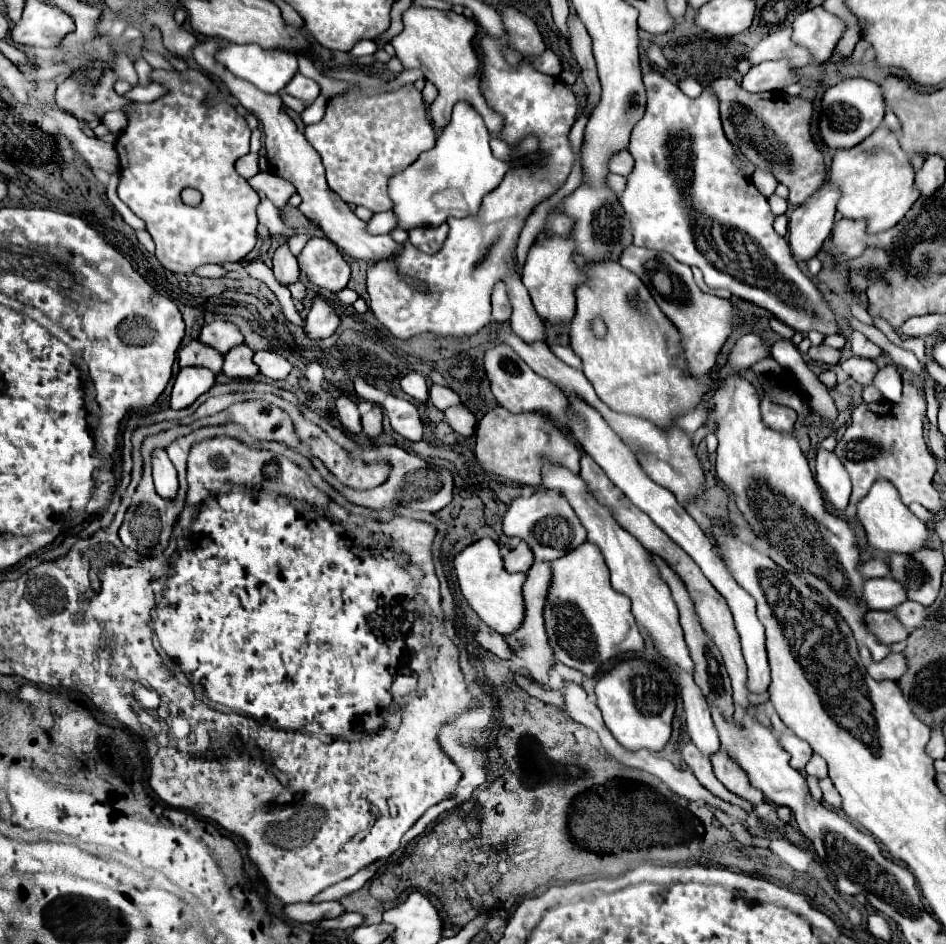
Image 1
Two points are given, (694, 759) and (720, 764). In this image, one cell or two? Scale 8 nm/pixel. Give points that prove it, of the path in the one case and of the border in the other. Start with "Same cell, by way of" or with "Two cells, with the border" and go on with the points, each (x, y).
Two cells, with the border (710, 758), (713, 773), (726, 787), (726, 790), (734, 793), (738, 798), (744, 799), (755, 809)

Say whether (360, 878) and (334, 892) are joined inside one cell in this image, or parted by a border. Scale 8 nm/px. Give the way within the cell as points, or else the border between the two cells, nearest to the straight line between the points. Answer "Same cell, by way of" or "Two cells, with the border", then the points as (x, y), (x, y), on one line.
Same cell, by way of (347, 885)

